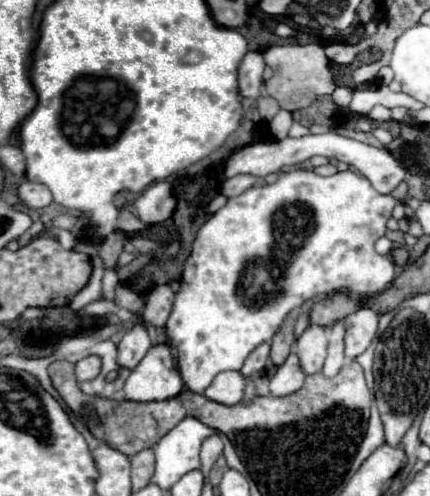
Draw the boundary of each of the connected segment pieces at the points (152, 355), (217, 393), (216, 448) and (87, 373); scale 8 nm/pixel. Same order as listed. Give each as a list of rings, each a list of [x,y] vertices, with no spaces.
[[[156,344],[132,370],[124,384],[124,398],[136,402],[168,400],[182,392],[184,382],[168,344]]]
[[[228,370],[224,374],[218,374],[212,384],[206,388],[204,396],[208,396],[210,400],[216,400],[220,404],[238,404],[244,396],[244,386],[246,386],[246,378],[236,372],[236,370]]]
[[[212,434],[210,438],[204,440],[202,452],[200,452],[200,460],[202,460],[202,468],[200,470],[204,472],[204,476],[208,476],[210,468],[214,466],[218,456],[222,454],[222,448],[224,448],[224,444],[222,444],[222,438],[218,434]]]
[[[86,356],[80,362],[76,362],[76,378],[80,382],[92,380],[100,374],[100,366],[102,366],[102,362],[100,362],[98,356]]]

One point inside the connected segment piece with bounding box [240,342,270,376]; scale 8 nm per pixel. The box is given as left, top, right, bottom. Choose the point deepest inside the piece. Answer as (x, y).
(257, 360)

